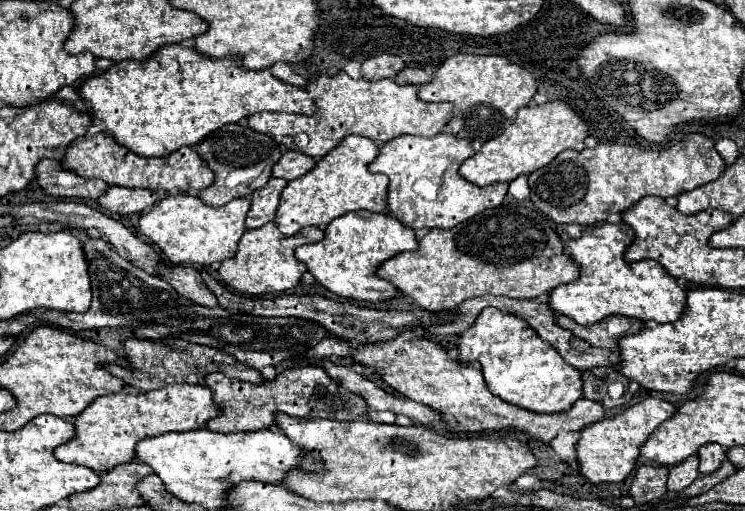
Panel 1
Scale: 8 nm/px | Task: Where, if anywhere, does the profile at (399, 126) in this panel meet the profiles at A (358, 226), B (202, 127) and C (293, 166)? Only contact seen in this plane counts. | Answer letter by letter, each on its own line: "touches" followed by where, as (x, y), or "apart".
A: apart
B: touches (301, 114)
C: touches (304, 153)

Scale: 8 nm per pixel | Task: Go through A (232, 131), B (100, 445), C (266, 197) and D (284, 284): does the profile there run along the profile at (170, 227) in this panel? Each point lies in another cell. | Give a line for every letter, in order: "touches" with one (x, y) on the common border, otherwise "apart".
A: touches (224, 204)
B: apart
C: touches (247, 213)
D: touches (237, 247)

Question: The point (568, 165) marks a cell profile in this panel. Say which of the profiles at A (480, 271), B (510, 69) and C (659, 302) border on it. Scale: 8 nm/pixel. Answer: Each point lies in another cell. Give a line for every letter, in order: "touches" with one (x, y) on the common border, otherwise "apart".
A: touches (540, 210)
B: apart
C: touches (595, 225)

